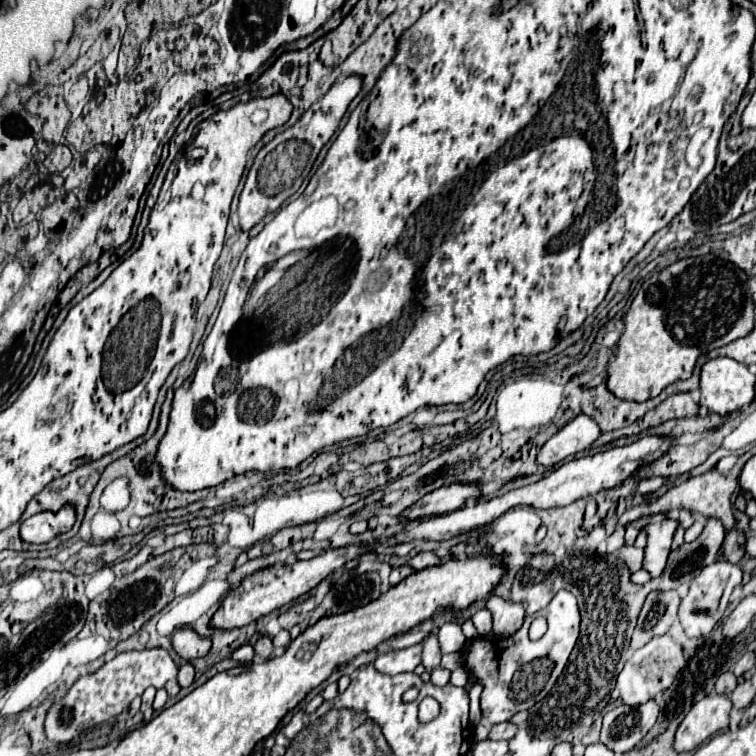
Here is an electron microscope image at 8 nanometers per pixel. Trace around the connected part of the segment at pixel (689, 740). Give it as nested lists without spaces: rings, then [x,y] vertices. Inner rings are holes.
[[[708,695],[694,703],[676,731],[676,753],[694,751],[700,743],[712,737],[716,731],[728,727],[728,713],[732,709],[728,695]]]

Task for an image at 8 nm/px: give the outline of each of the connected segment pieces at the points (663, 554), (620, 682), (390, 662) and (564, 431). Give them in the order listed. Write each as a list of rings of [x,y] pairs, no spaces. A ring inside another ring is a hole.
[[[660,515],[658,521],[650,521],[642,527],[642,531],[647,535],[643,568],[652,578],[660,576],[666,567],[668,556],[672,551],[672,537],[676,527],[678,521],[668,515]]]
[[[670,635],[654,637],[644,647],[640,647],[624,665],[620,675],[616,677],[616,685],[611,693],[611,699],[620,699],[626,705],[638,705],[654,699],[660,691],[668,689],[672,681],[678,677],[678,673],[684,669],[686,661],[682,657],[682,647],[672,641]]]
[[[421,643],[408,647],[408,649],[400,649],[400,651],[392,651],[386,655],[378,655],[374,661],[374,667],[380,673],[386,675],[398,675],[398,673],[406,673],[406,671],[414,671],[421,664]]]
[[[580,413],[570,423],[566,423],[556,435],[552,435],[536,455],[536,463],[544,467],[554,467],[562,459],[584,451],[600,435],[600,429],[592,417]]]

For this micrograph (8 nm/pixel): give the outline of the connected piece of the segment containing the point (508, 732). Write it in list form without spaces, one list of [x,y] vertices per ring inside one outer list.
[[[510,721],[506,723],[500,723],[500,725],[494,725],[488,733],[490,739],[512,739],[516,733],[516,725],[512,725]]]

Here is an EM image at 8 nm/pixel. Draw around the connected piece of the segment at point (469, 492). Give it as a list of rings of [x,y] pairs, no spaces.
[[[452,483],[448,487],[440,487],[428,495],[424,495],[420,501],[416,501],[416,505],[410,505],[400,515],[400,519],[416,521],[416,519],[424,519],[424,517],[452,513],[476,497],[480,497],[480,489],[476,485]]]

